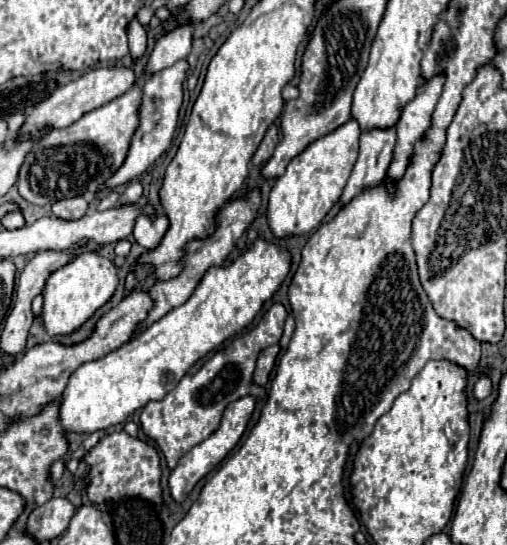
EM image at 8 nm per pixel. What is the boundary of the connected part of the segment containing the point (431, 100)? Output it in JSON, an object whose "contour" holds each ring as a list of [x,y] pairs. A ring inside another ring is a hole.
{"contour":[[[433,77],[425,81],[417,89],[417,97],[409,101],[401,111],[401,117],[397,123],[397,149],[393,151],[393,161],[387,171],[389,191],[393,191],[395,179],[403,177],[405,167],[409,165],[409,157],[413,155],[413,145],[429,129],[429,121],[437,105],[437,97],[441,95],[443,81],[445,81],[443,77]]]}

